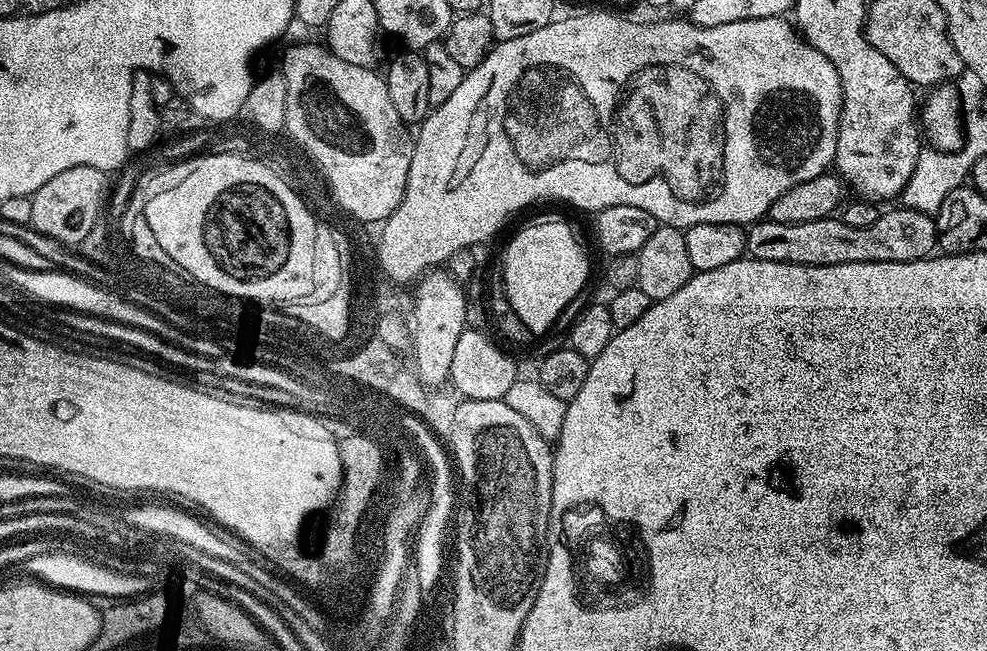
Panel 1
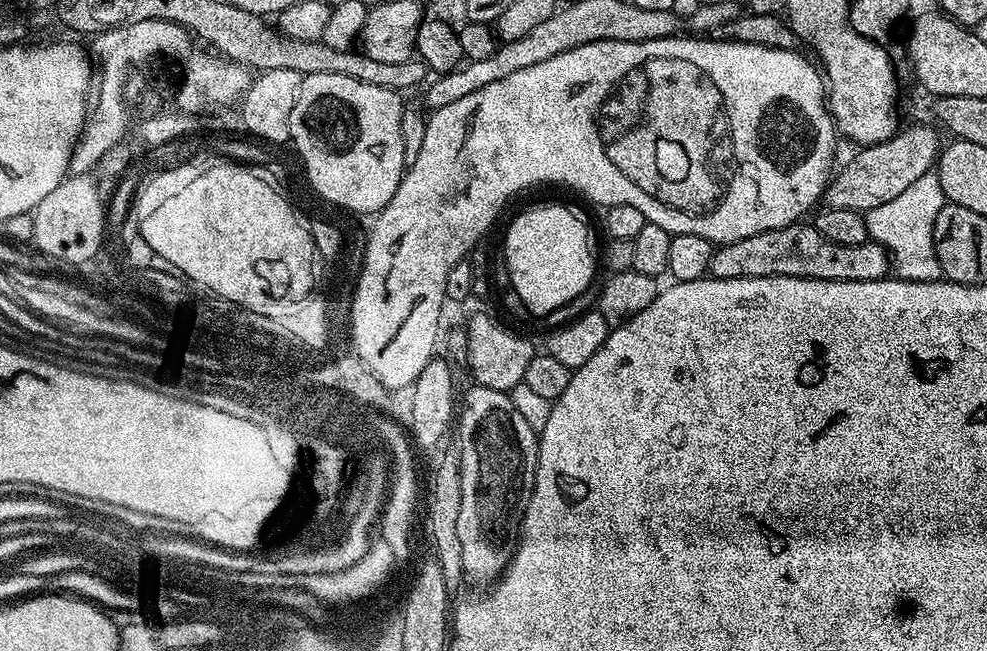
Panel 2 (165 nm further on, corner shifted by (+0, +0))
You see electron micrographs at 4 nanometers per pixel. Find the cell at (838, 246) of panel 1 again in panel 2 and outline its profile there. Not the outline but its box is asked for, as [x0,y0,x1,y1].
[708,222,890,282]

